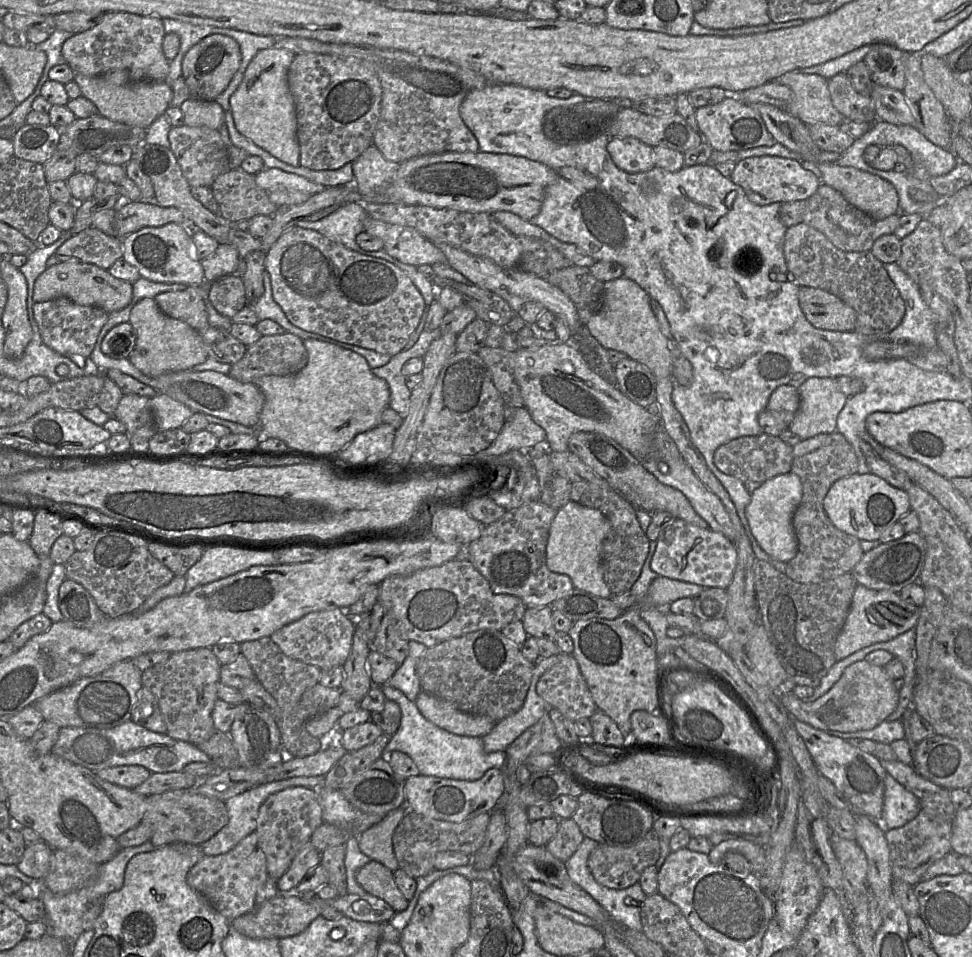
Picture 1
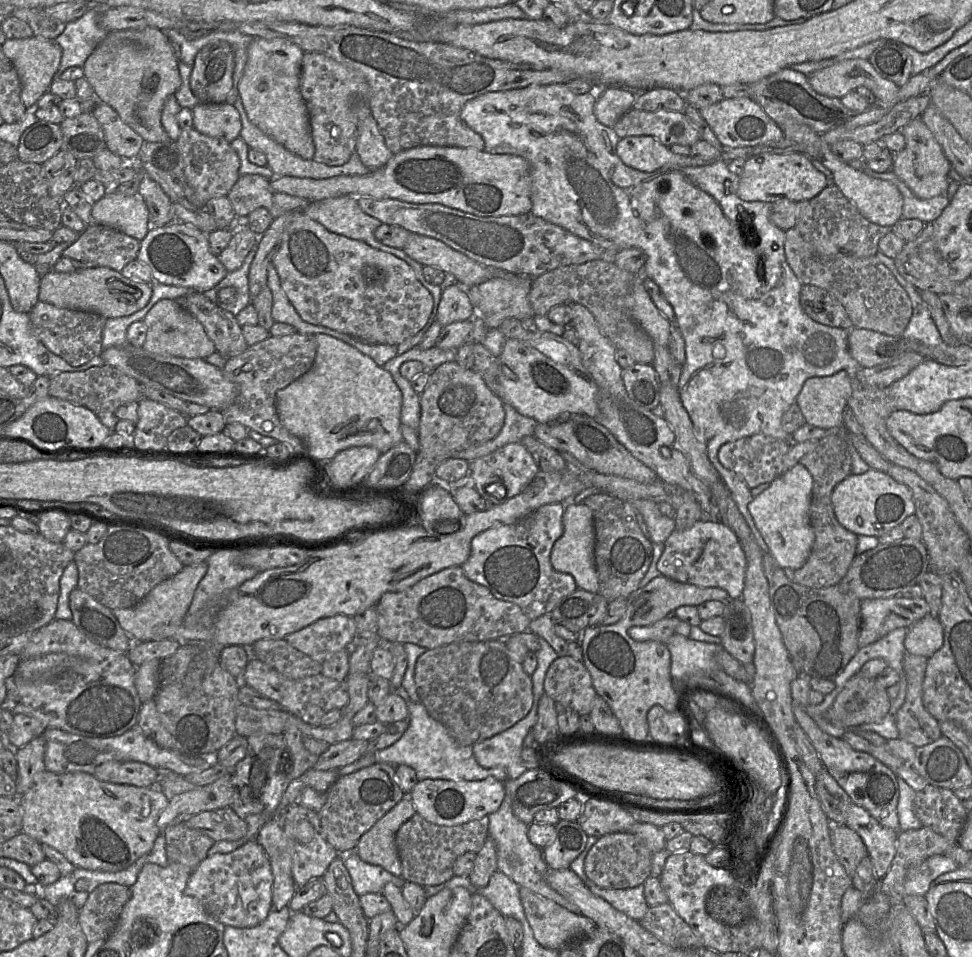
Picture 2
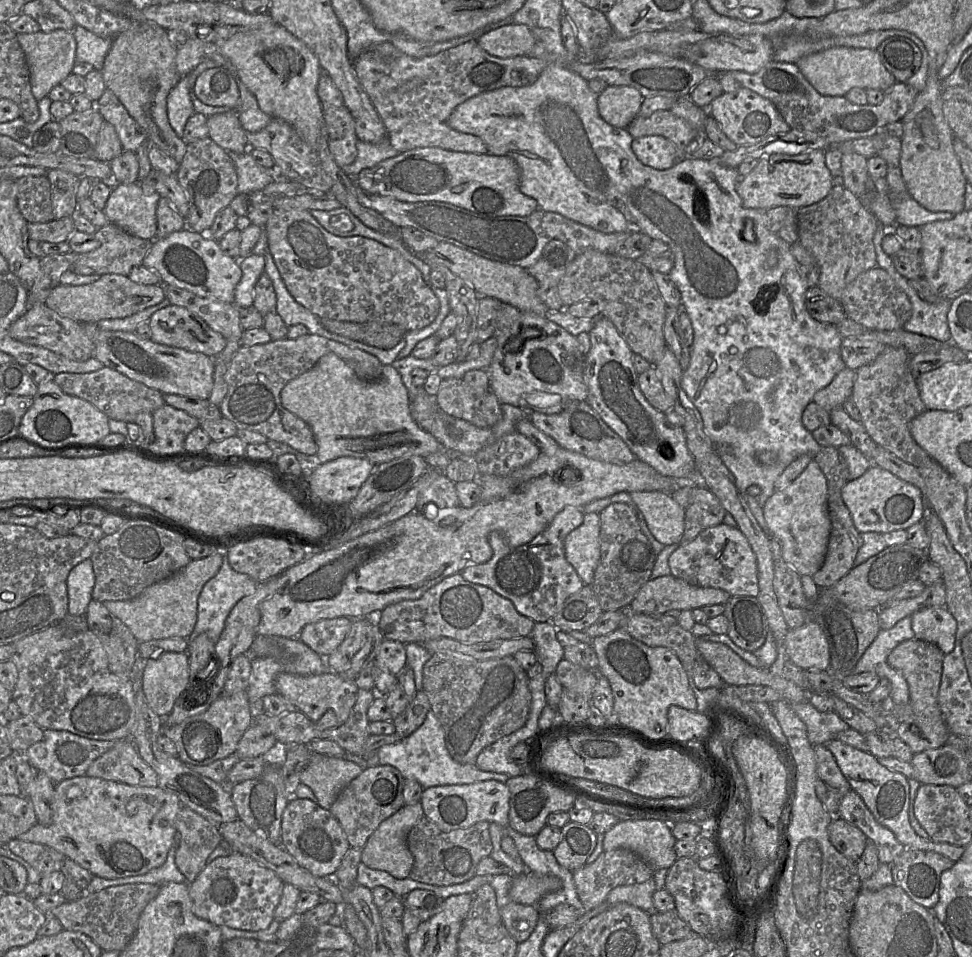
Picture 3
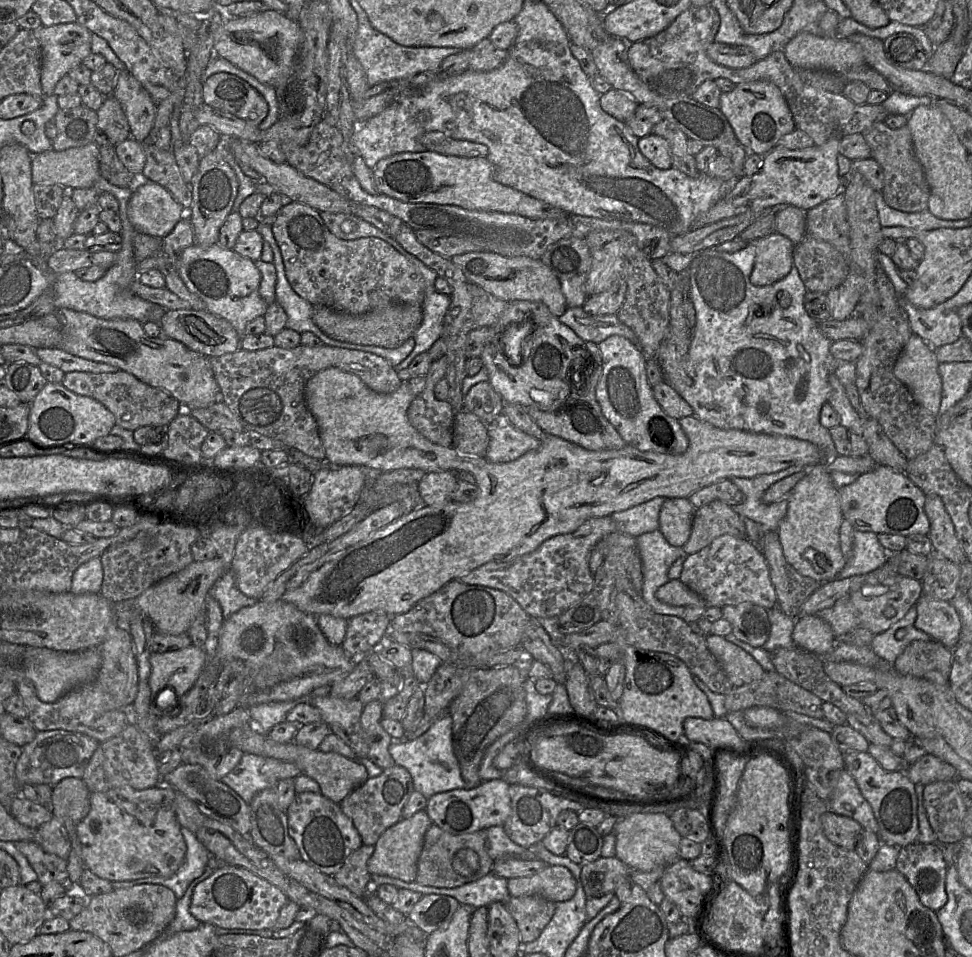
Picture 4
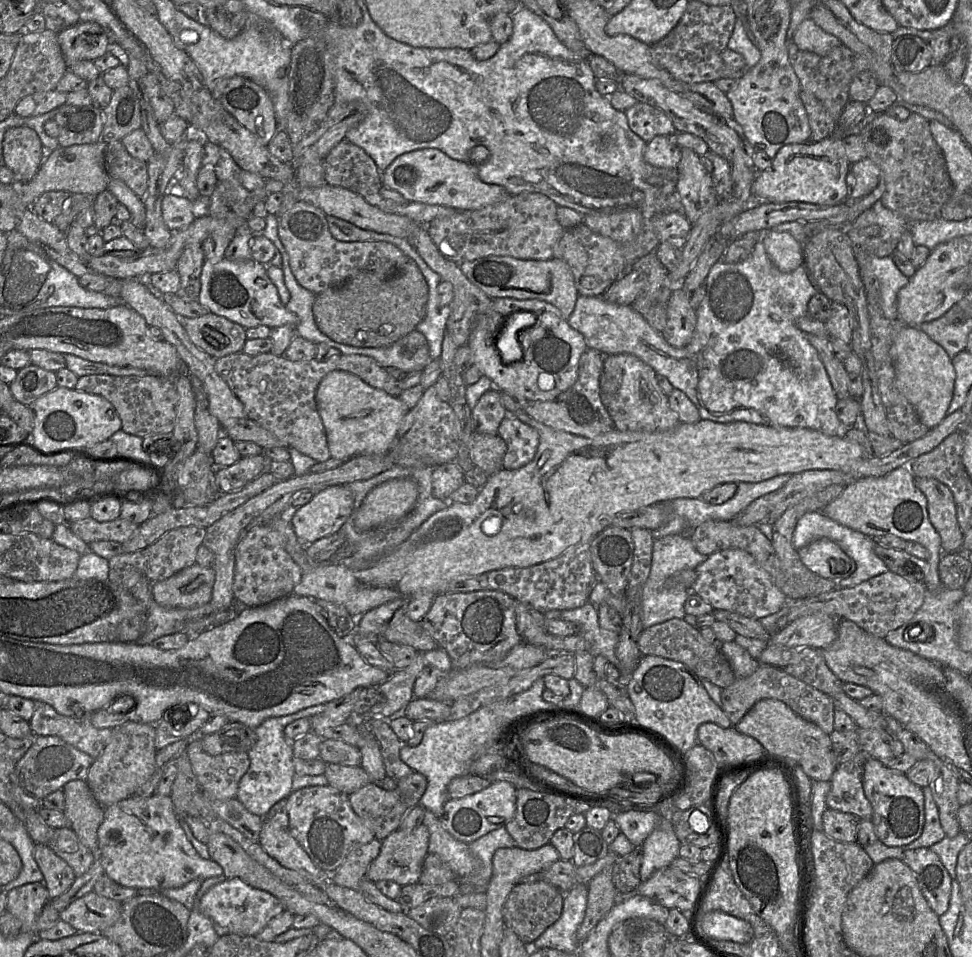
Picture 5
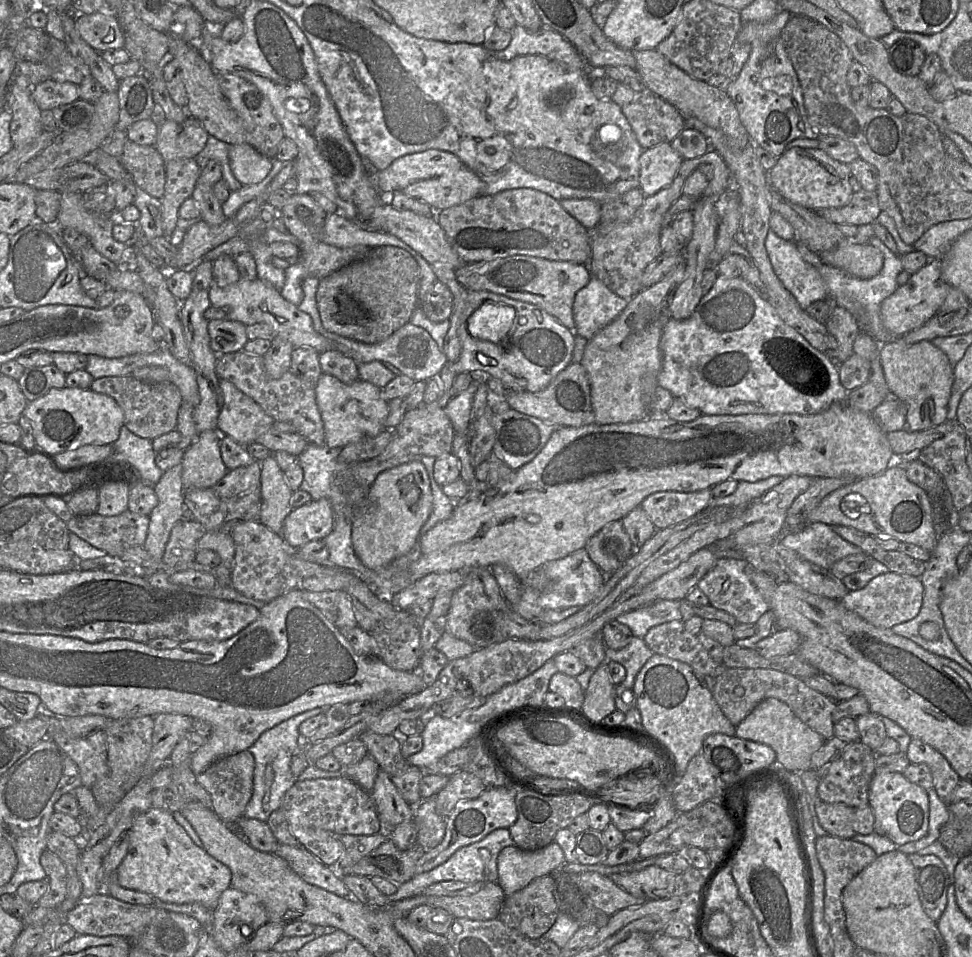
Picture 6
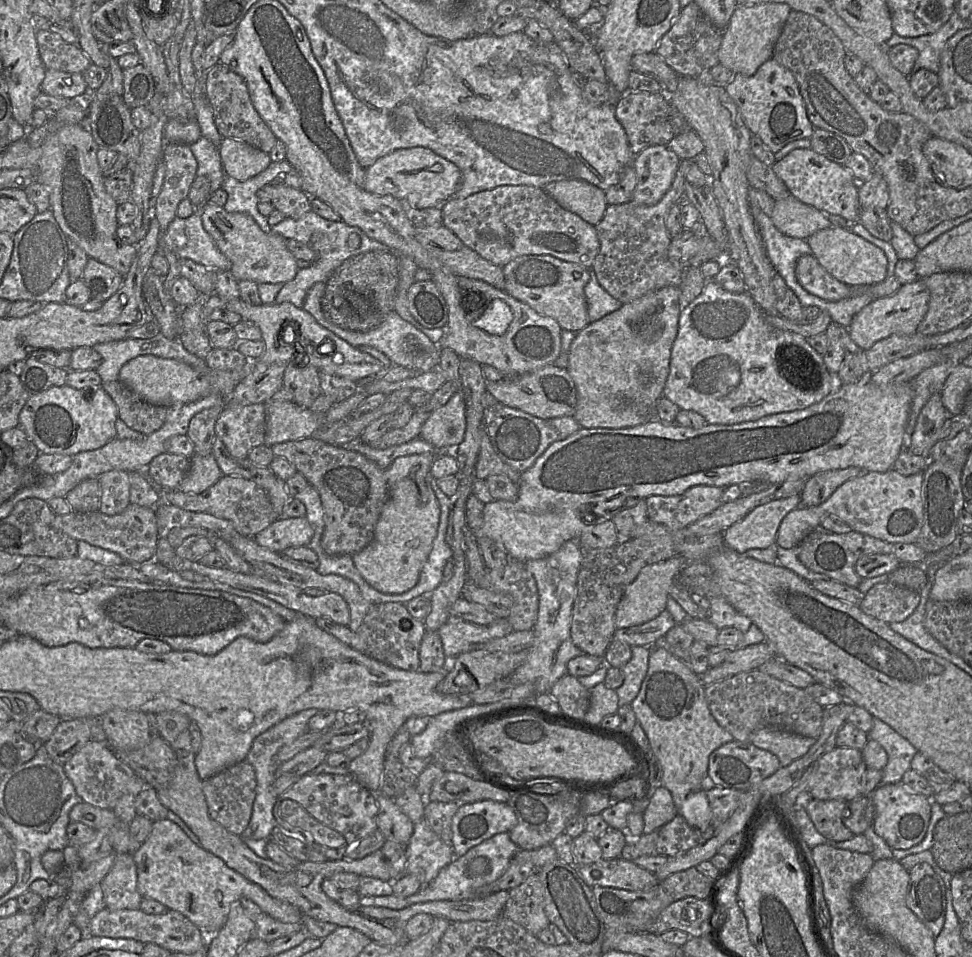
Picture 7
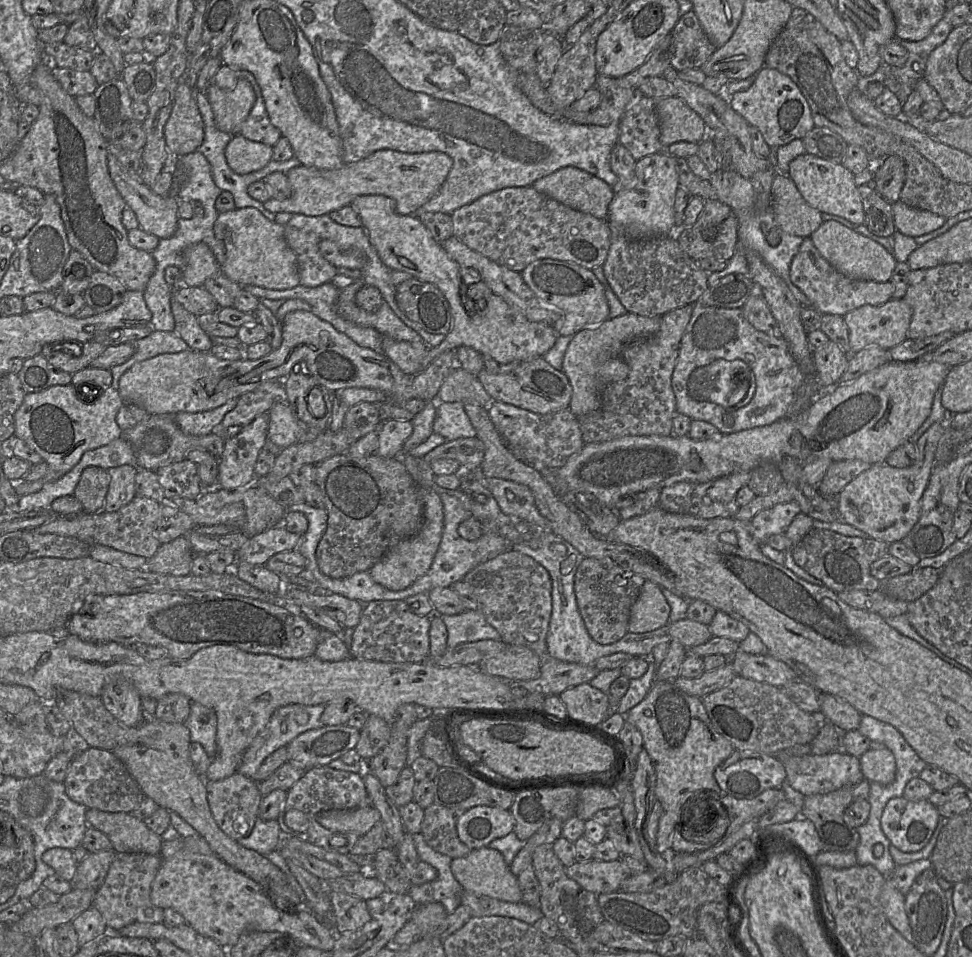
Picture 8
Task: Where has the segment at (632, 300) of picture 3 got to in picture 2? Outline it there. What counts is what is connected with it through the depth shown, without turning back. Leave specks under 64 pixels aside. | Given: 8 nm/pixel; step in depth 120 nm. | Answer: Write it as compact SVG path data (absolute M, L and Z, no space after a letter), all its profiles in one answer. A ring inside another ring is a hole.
M603 260L560 267L532 279L529 302L535 316L545 316L559 305L580 304L586 307L594 316L600 332L616 349L627 351L636 363L652 364L654 343L631 314L631 292L638 276L619 268L614 262Z

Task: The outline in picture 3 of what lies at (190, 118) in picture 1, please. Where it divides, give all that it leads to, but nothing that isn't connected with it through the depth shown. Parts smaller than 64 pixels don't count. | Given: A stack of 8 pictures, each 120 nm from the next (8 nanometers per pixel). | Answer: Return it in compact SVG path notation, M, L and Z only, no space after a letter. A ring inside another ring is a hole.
M235 110L207 117L208 137L226 151L245 153L250 148Z

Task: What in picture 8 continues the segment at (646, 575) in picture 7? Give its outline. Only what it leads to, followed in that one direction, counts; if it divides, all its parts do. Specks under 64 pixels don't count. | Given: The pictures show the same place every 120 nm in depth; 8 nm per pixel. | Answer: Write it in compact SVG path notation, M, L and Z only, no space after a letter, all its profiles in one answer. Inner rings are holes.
M646 580L630 610L628 631L646 633L670 623L670 606L656 583Z

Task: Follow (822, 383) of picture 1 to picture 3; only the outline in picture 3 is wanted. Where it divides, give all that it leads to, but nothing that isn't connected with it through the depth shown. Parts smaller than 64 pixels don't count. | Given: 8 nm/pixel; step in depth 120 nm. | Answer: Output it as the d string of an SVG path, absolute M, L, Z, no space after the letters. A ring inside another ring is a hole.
M845 367L838 372L829 385L815 393L813 402L817 403L828 412L851 396L856 371Z

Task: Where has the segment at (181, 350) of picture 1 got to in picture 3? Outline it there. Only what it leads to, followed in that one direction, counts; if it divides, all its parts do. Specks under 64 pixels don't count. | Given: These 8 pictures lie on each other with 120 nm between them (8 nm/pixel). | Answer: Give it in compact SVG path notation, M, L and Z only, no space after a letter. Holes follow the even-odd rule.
M182 306L164 307L156 311L148 322L150 339L155 343L200 352L210 358L215 358L227 345L222 334Z

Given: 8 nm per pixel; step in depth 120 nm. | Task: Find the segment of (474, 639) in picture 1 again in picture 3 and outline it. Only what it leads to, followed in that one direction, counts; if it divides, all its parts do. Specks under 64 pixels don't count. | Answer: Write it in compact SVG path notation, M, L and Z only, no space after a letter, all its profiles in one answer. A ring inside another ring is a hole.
M432 654L423 667L422 690L441 723L446 747L455 761L475 763L484 748L525 724L532 702L528 683L526 671L514 656L477 661Z

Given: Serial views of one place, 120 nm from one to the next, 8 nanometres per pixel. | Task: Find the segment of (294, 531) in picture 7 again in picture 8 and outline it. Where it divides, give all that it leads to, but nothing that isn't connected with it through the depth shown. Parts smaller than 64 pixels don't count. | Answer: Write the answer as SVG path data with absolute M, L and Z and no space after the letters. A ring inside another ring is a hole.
M283 524L255 536L240 548L236 555L236 562L246 562L256 566L264 566L274 555L297 549L303 535L289 532Z

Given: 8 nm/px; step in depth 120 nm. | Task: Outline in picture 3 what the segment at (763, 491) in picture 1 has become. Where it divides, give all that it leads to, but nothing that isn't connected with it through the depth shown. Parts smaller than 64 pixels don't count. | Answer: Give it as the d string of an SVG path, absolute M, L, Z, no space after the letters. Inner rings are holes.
M812 460L791 484L766 501L763 515L771 536L778 541L784 561L801 576L813 576L822 566L831 532L827 507L827 480Z

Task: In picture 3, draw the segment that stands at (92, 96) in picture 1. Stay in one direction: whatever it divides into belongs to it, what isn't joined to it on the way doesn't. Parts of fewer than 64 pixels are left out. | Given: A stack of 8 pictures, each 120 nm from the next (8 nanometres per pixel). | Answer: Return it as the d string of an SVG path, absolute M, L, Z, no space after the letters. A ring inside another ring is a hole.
M136 24L113 38L100 71L106 88L118 97L142 127L150 144L167 152L180 164L187 142L176 135L166 112L167 96L181 79L175 67L176 53L177 47L165 29L157 24Z

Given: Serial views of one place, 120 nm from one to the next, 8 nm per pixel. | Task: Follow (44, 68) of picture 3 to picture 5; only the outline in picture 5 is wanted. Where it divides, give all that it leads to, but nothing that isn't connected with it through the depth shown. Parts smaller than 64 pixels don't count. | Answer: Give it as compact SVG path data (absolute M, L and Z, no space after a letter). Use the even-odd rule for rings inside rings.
M80 21L57 33L57 38L68 69L80 60L95 60L107 53L112 39L96 22Z

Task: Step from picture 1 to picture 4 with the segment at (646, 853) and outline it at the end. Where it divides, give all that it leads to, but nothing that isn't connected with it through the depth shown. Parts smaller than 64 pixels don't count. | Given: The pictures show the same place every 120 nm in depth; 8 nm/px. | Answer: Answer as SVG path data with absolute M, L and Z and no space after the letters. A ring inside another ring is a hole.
M616 856L599 857L581 865L580 880L586 897L586 922L592 920L615 896L616 887L621 880L630 876L631 869Z

